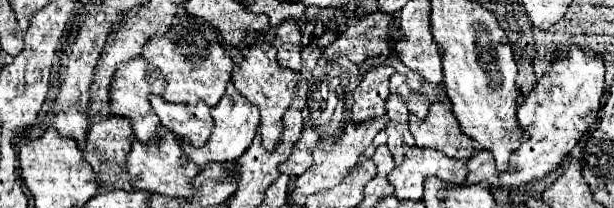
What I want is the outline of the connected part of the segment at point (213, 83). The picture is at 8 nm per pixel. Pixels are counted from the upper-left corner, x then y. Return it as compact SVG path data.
M195 16L173 24L163 36L151 36L143 46L141 58L153 64L171 84L171 102L177 104L195 100L197 106L197 102L203 100L207 106L215 106L225 94L225 86L233 74L233 60L223 44L219 44L217 30L207 24L207 20Z

